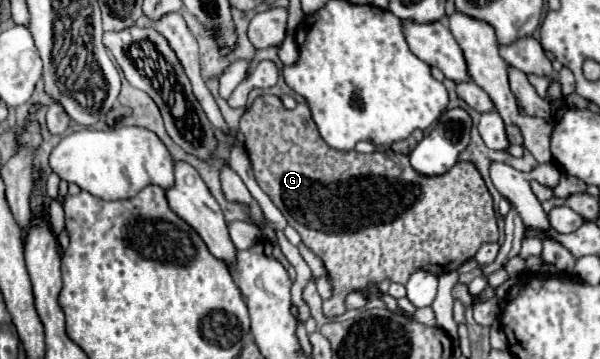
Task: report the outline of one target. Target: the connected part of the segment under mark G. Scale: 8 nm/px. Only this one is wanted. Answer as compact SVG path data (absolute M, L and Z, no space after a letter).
M278 96L256 98L240 118L240 132L246 138L244 146L250 156L256 182L286 216L288 224L302 236L302 242L322 258L328 270L334 286L334 296L324 300L324 314L328 318L346 312L344 296L348 292L364 292L366 284L380 284L386 278L404 284L418 266L440 266L426 268L438 276L440 272L452 272L466 260L474 258L482 244L498 240L494 200L472 162L456 162L440 176L422 176L410 166L406 154L396 154L390 148L372 154L334 150L322 140L306 104L298 104L294 110L288 110Z

